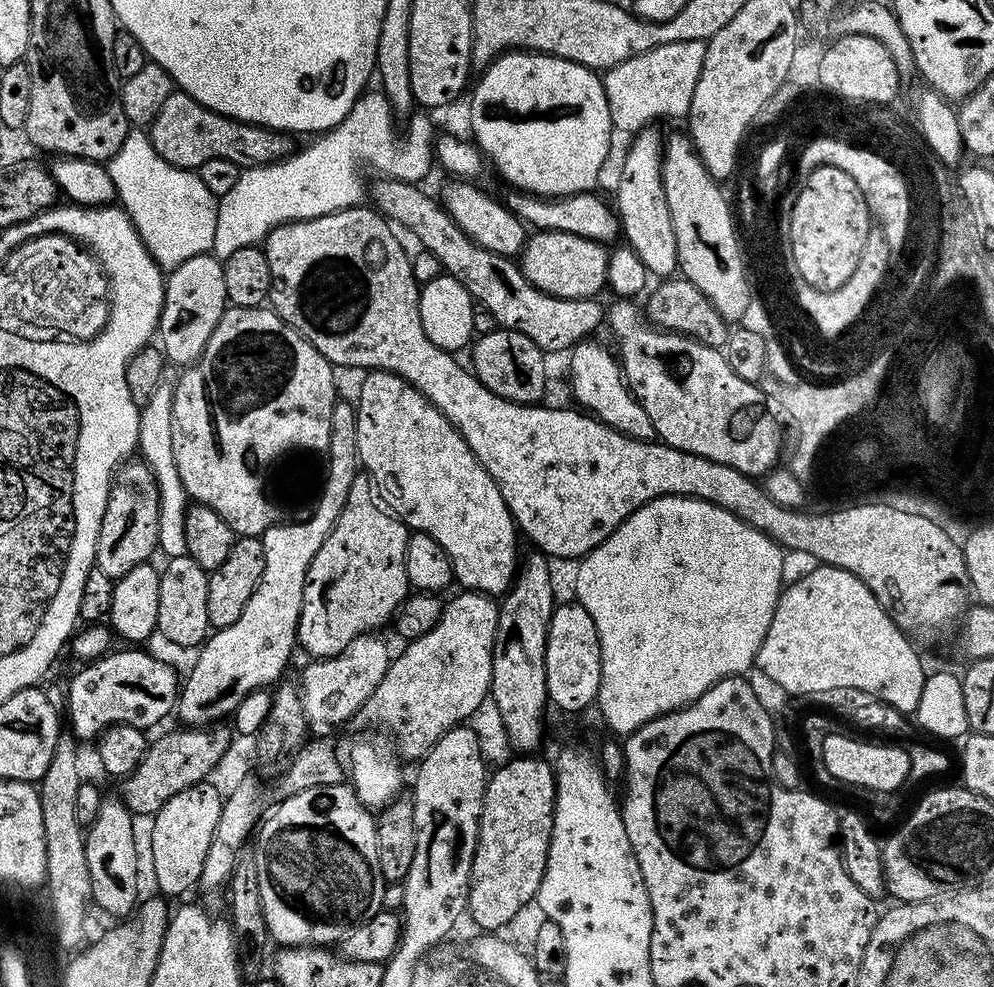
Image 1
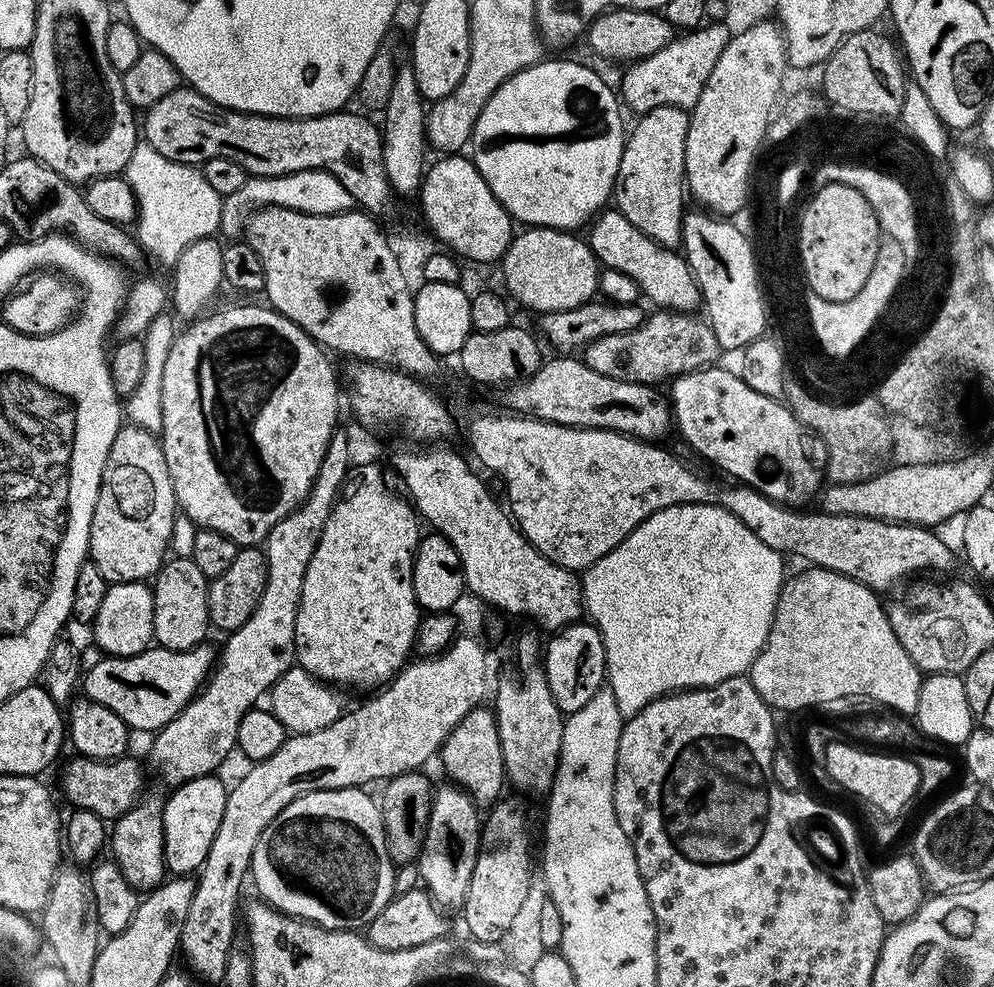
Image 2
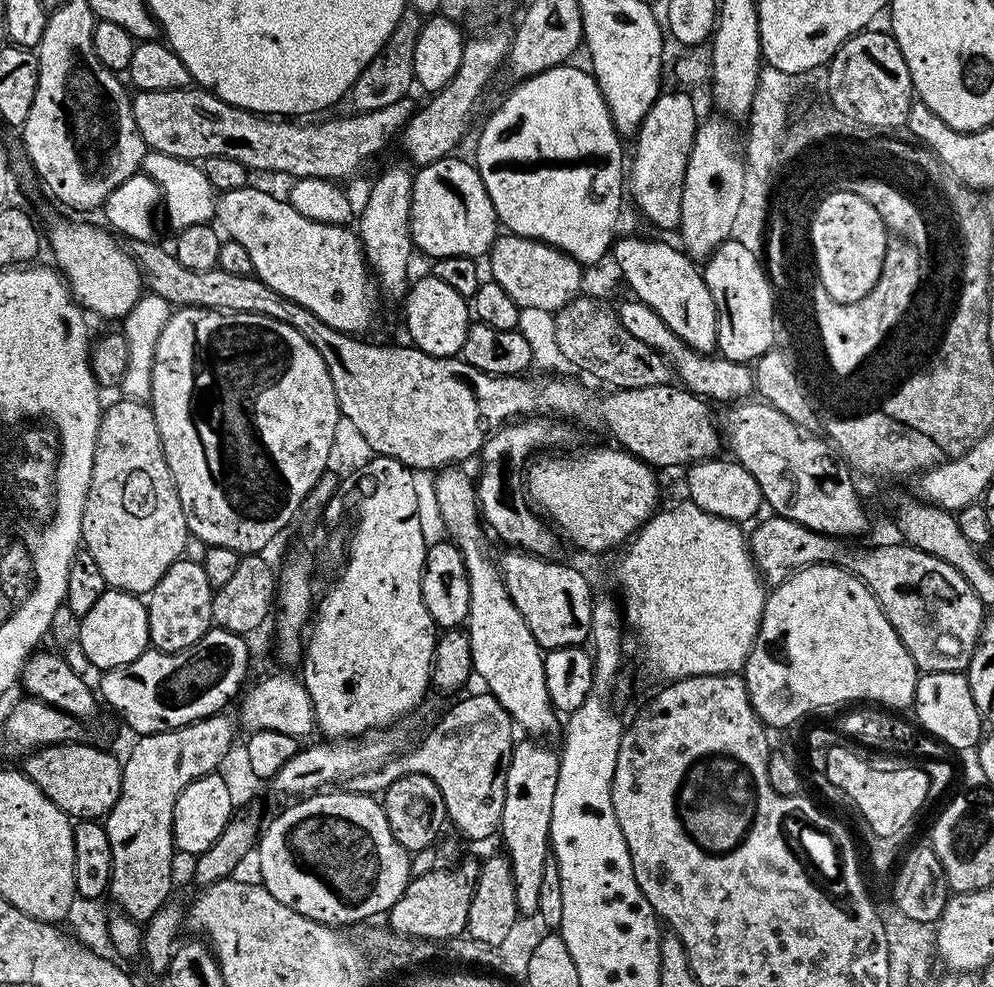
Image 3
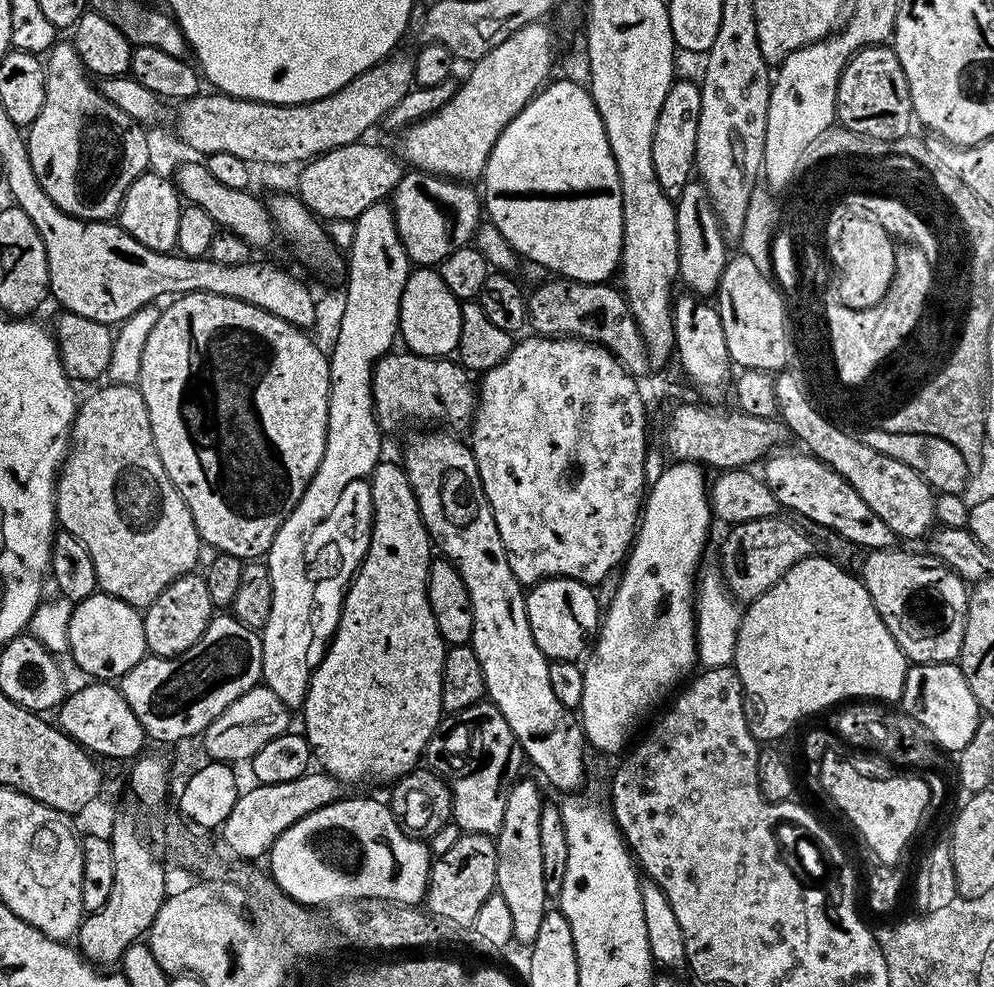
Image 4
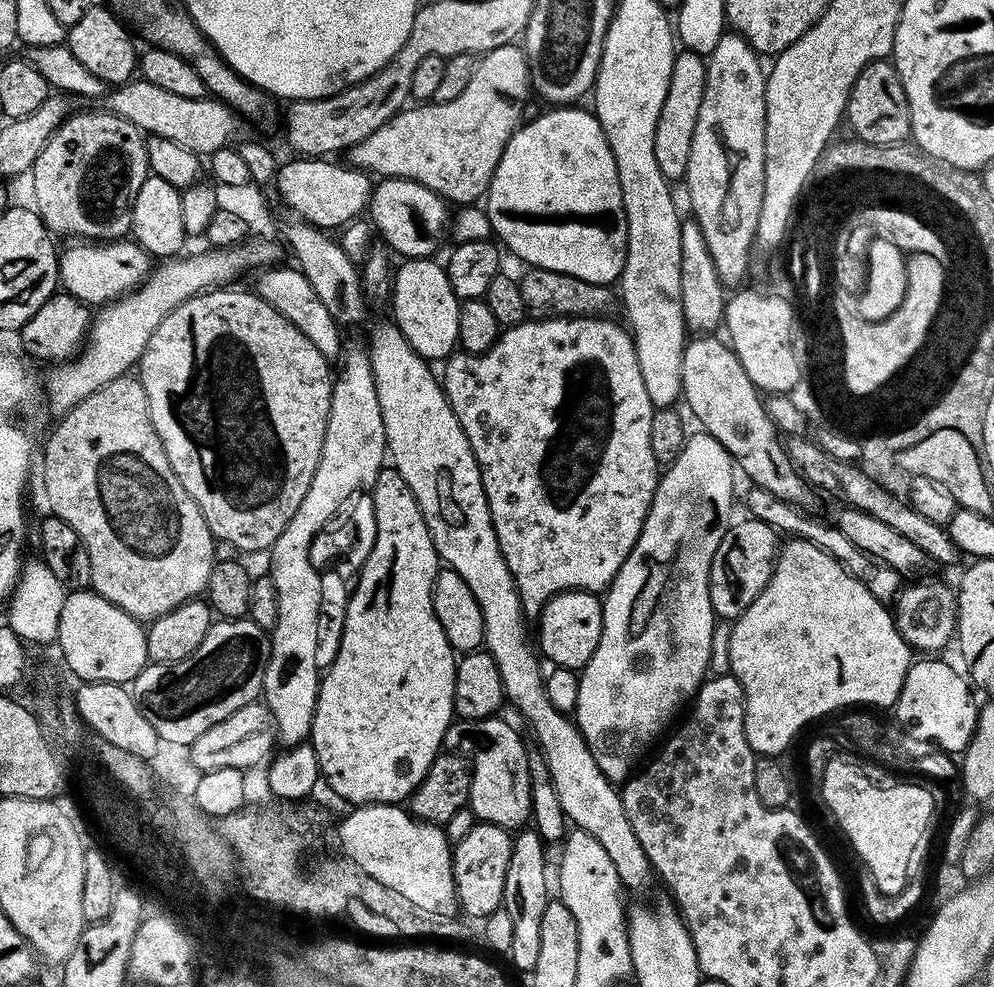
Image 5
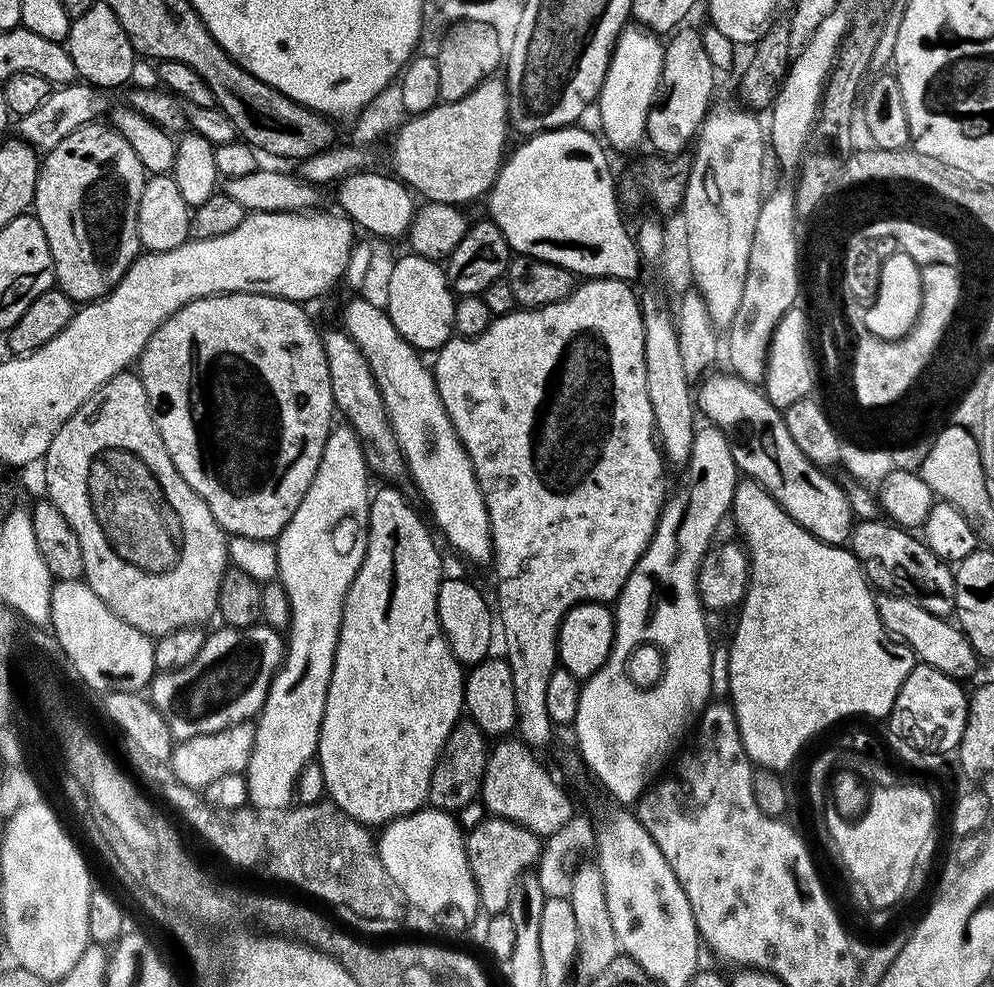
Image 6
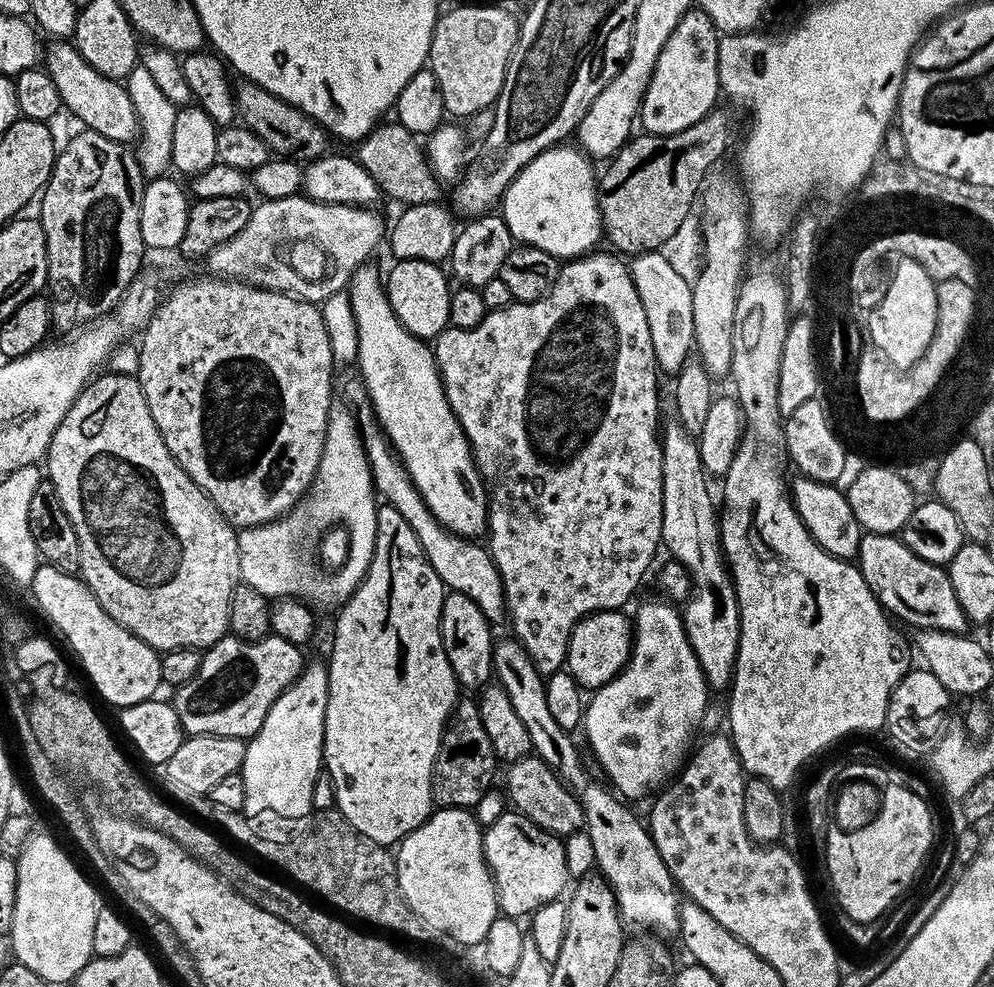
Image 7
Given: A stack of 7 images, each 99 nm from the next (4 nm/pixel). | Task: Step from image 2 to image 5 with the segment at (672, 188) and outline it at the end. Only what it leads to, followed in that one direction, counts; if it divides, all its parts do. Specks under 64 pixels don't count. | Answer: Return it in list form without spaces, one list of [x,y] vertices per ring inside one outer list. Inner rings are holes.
[[[687,50],[681,51],[672,64],[666,102],[662,102],[662,114],[658,114],[658,130],[654,130],[654,158],[658,158],[658,170],[662,170],[669,182],[683,181],[688,175],[690,142],[694,142],[694,126],[706,90],[707,69],[705,57]]]

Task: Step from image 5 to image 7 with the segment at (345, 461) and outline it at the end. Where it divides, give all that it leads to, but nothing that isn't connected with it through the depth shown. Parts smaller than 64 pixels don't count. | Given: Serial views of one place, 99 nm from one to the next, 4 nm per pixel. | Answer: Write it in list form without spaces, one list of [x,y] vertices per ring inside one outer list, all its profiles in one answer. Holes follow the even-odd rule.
[[[305,663],[303,670],[300,671],[300,677],[293,682],[286,691],[274,702],[274,706],[270,706],[270,710],[266,714],[266,718],[262,722],[262,726],[256,731],[244,746],[244,764],[240,768],[239,774],[246,782],[246,802],[243,811],[249,817],[257,818],[263,812],[273,812],[276,816],[285,816],[288,820],[303,821],[304,817],[312,815],[314,809],[312,799],[314,798],[314,782],[318,778],[318,774],[324,768],[324,727],[326,726],[326,702],[328,701],[328,666],[327,663],[312,664]]]

